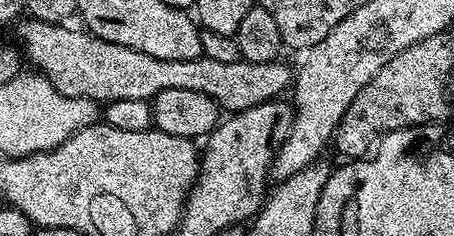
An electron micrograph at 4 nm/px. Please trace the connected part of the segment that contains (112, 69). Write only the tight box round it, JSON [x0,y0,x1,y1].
[18,17,292,112]

